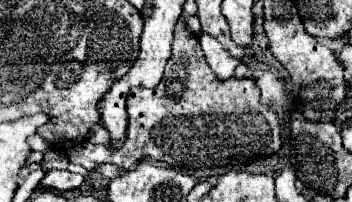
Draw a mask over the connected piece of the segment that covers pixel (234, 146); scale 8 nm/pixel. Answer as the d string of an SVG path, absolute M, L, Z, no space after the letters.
M185 17L175 25L175 39L173 39L173 51L165 65L165 75L161 83L155 89L143 89L133 87L131 95L127 99L127 111L129 111L129 131L127 141L119 151L113 151L113 155L107 155L105 145L91 145L89 141L77 143L73 149L67 151L69 163L83 165L87 171L93 171L95 167L103 163L115 163L123 169L135 169L141 159L155 159L171 167L181 169L231 169L231 171L243 171L253 161L263 159L281 147L281 135L277 125L275 111L267 109L261 103L261 91L255 85L253 77L229 77L219 79L207 65L205 55L199 47L197 37L185 27Z

